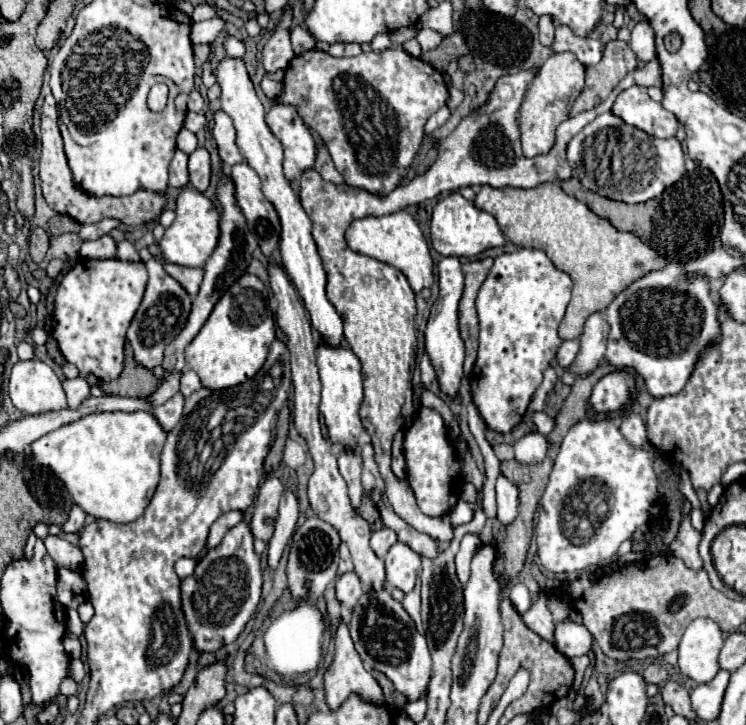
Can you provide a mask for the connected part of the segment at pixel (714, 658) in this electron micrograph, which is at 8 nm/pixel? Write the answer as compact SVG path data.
M696 618L686 628L678 646L678 666L686 678L698 684L710 682L718 670L718 654L724 646L720 626L710 618Z

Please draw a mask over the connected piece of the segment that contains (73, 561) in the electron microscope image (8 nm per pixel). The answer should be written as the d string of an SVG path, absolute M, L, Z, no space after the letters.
M46 536L44 540L48 554L56 560L58 566L70 568L70 570L80 570L84 558L80 556L80 548L70 544L68 540L60 538L60 536Z

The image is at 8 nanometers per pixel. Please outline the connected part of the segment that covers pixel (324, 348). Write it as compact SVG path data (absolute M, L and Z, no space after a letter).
M320 338L318 346L316 346L316 366L320 372L320 380L322 380L320 414L324 416L328 436L332 442L342 440L346 446L356 448L358 434L362 432L362 422L358 418L358 408L362 402L360 360L344 340L338 346L330 346L330 344L324 344L324 338Z

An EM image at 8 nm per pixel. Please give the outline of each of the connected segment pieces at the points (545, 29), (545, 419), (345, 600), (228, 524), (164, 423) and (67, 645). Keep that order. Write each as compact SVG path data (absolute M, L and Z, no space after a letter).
M542 16L538 28L540 28L540 42L544 46L550 46L554 42L554 22L552 22L552 16Z
M542 410L542 412L536 412L536 414L534 414L534 424L536 424L538 432L542 432L542 434L550 434L550 432L554 430L556 420L554 420L552 414L548 414L548 412Z
M346 572L336 578L336 596L342 604L346 604L350 610L354 608L356 600L362 596L362 584L356 572Z
M226 512L226 514L222 514L222 516L212 524L212 528L210 528L210 534L208 534L208 540L206 540L206 548L208 548L208 550L210 550L210 548L216 548L216 546L220 544L220 540L224 538L224 534L226 534L232 526L236 526L240 520L242 520L242 514L240 514L240 512Z
M178 392L178 394L174 394L168 402L164 402L164 404L158 406L158 408L154 408L152 414L154 414L156 420L160 422L160 426L162 426L166 432L170 432L170 430L178 424L178 420L182 418L182 408L184 408L184 396Z
M67 632L64 636L64 649L71 659L80 658L82 646L78 637Z

